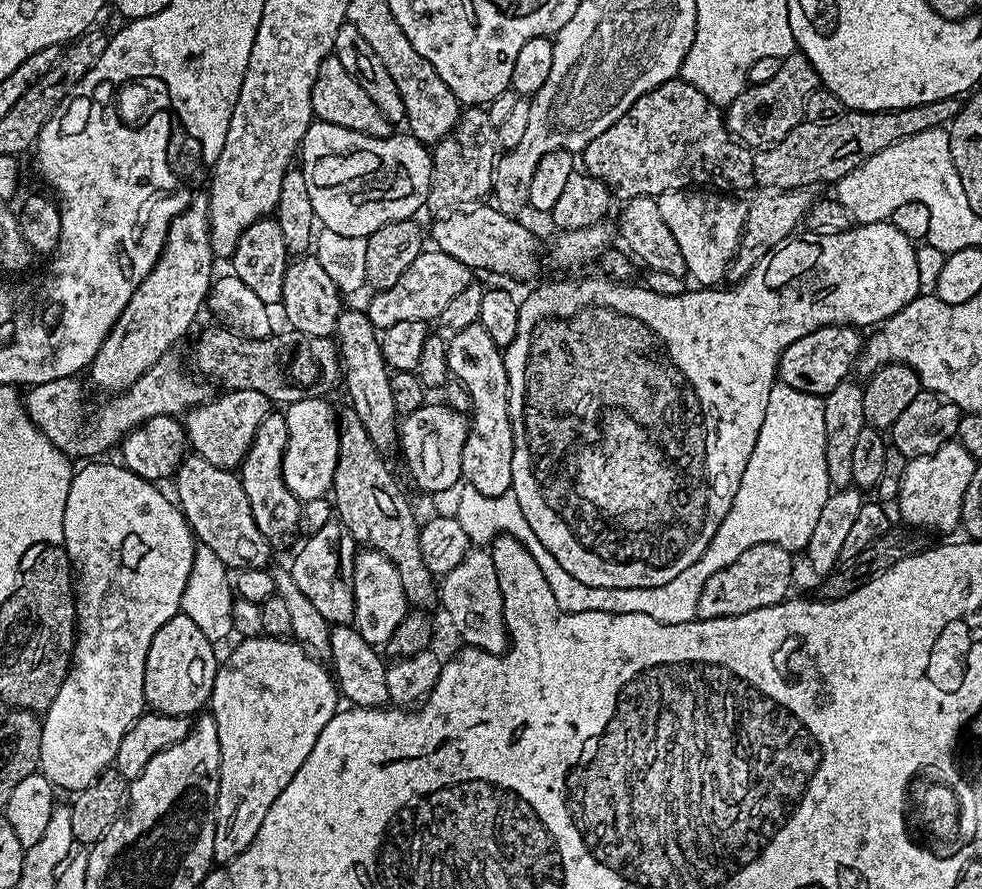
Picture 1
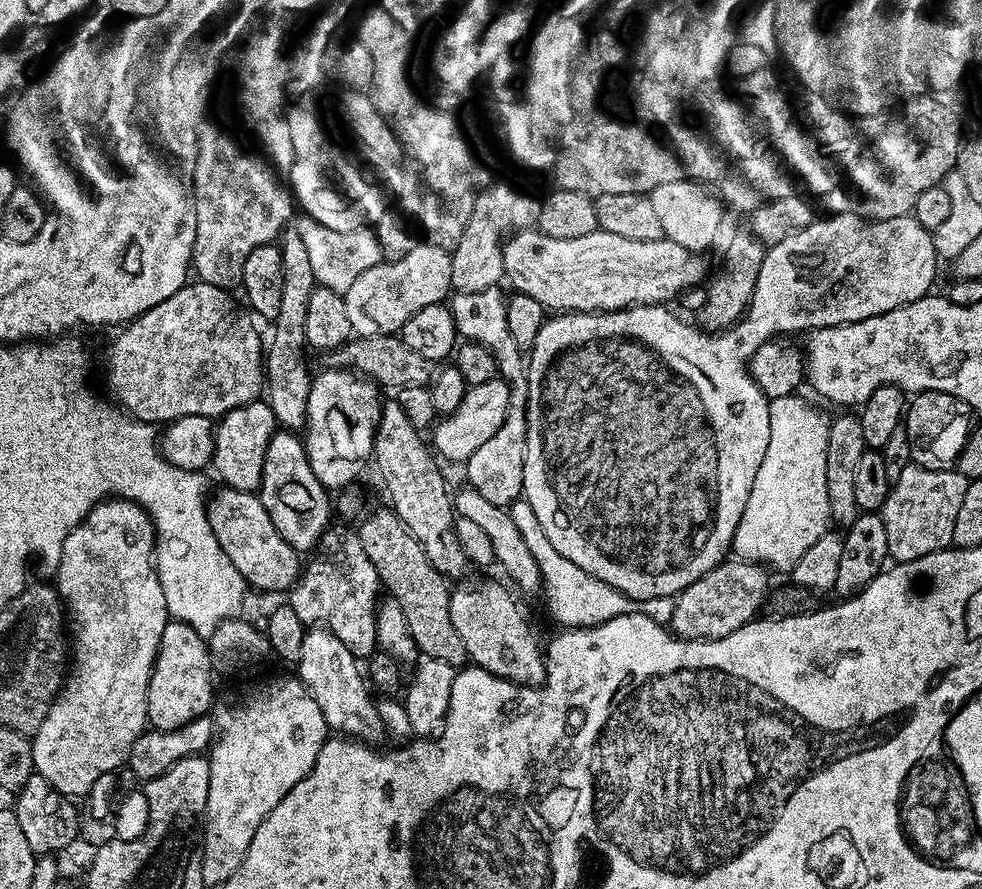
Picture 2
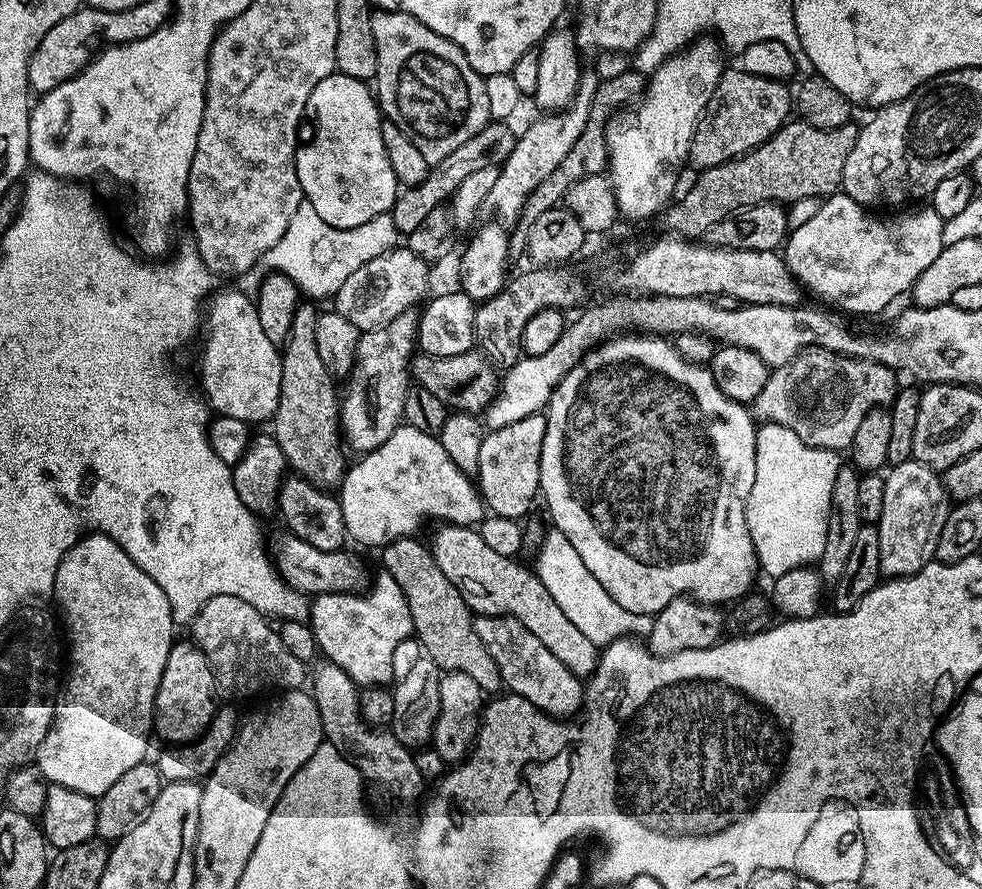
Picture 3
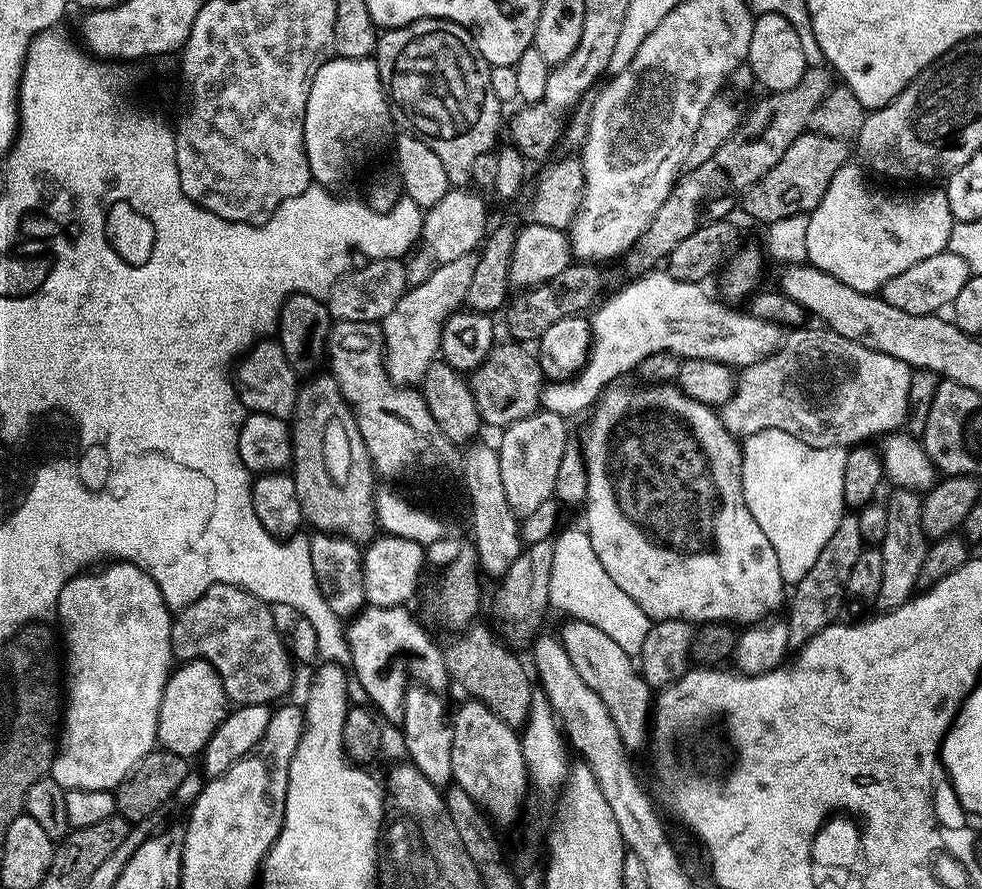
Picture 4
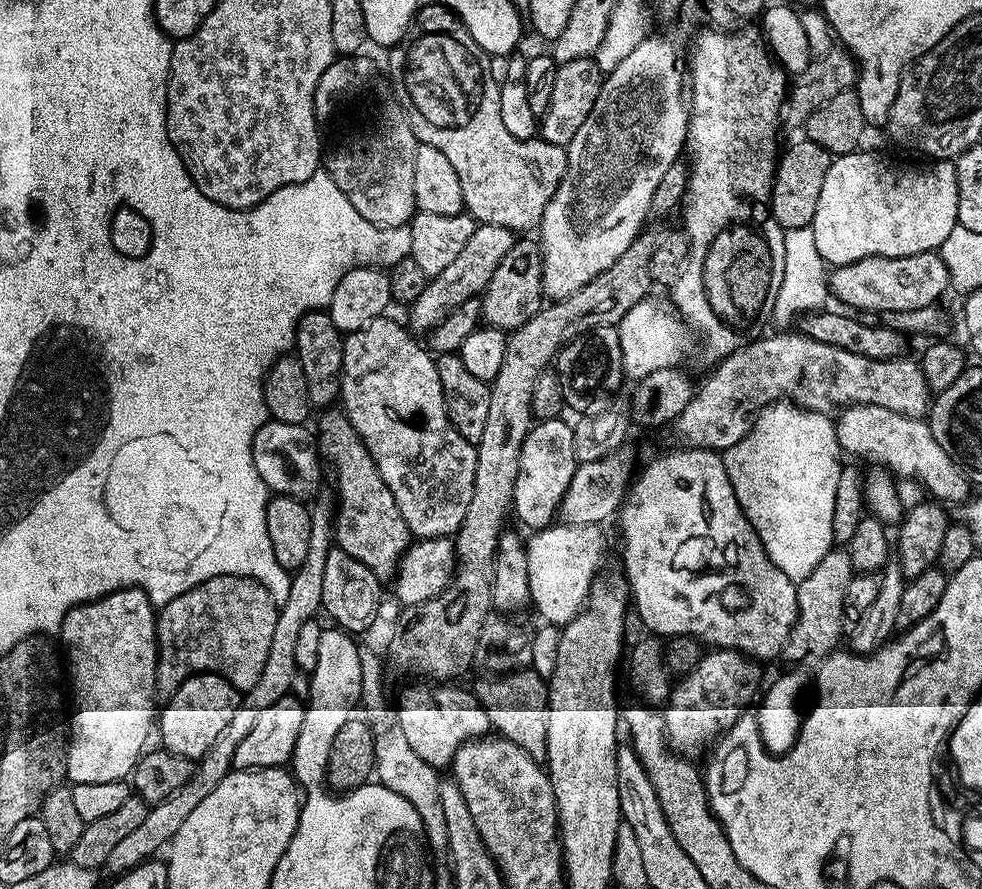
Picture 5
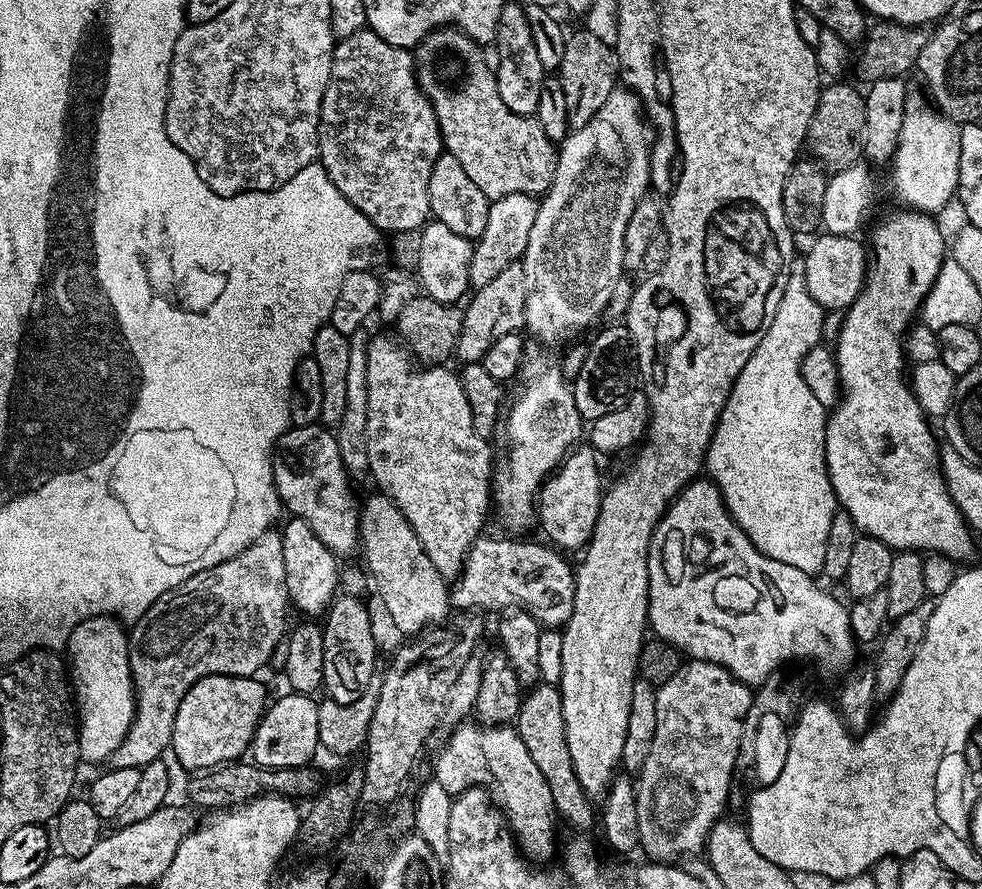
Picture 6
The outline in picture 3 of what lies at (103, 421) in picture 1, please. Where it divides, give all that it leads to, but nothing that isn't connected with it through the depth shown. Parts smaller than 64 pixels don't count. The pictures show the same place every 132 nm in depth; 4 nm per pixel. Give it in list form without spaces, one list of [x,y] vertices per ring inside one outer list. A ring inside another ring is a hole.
[[[222,288],[213,291],[206,304],[208,333],[200,348],[199,391],[213,413],[242,418],[244,424],[255,426],[271,421],[278,410],[282,352],[262,331],[255,299],[236,288]]]

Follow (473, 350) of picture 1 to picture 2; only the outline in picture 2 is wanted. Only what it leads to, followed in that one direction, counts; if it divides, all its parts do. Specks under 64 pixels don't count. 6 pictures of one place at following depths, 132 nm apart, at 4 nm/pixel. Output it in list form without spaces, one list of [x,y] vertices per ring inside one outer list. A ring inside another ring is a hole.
[[[499,287],[487,288],[486,290],[478,290],[477,292],[457,292],[453,291],[450,296],[450,307],[452,317],[456,323],[456,331],[465,341],[481,344],[487,352],[491,352],[496,359],[497,373],[508,384],[510,394],[510,402],[508,403],[508,413],[502,422],[502,426],[498,426],[498,434],[491,436],[486,443],[474,450],[474,454],[466,461],[468,468],[467,483],[474,489],[478,490],[478,494],[482,494],[482,498],[487,498],[490,502],[494,502],[494,506],[499,508],[508,508],[511,504],[521,499],[524,490],[524,459],[526,458],[526,414],[528,413],[528,373],[526,371],[526,356],[518,346],[518,342],[514,342],[514,337],[510,334],[510,325],[506,323],[506,310],[508,309],[508,301],[505,293],[500,293]]]

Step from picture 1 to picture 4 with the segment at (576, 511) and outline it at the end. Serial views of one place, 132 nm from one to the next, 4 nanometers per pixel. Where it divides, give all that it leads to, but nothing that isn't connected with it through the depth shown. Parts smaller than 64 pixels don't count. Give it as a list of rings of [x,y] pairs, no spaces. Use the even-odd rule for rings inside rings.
[[[849,162],[840,167],[838,174],[830,178],[822,202],[812,211],[806,226],[807,263],[826,274],[834,274],[838,282],[854,286],[859,292],[879,293],[884,283],[910,266],[918,266],[922,258],[934,258],[934,254],[948,247],[950,230],[954,219],[950,212],[947,194],[944,190],[928,186],[925,192],[883,192],[867,180],[865,169],[859,163]],[[617,382],[600,393],[599,400],[587,417],[588,433],[582,437],[584,466],[588,475],[588,489],[582,501],[584,508],[582,527],[588,534],[591,555],[598,562],[602,562],[602,570],[606,570],[610,578],[614,578],[614,586],[618,586],[618,590],[626,590],[626,594],[630,594],[630,598],[634,598],[638,607],[653,621],[686,620],[699,626],[708,623],[709,620],[727,620],[737,626],[751,626],[759,624],[767,616],[779,613],[786,600],[786,585],[778,570],[778,554],[774,554],[770,538],[762,534],[762,526],[754,522],[744,501],[742,490],[744,454],[741,441],[729,437],[717,409],[707,408],[702,402],[690,398],[675,383],[653,383],[651,386],[641,386],[642,388],[631,388],[630,385],[623,383]]]

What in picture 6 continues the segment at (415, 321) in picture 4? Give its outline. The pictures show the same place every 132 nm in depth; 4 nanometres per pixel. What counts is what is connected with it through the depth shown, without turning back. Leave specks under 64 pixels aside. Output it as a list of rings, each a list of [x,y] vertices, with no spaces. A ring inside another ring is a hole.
[[[506,194],[489,203],[486,230],[482,230],[482,234],[472,245],[468,283],[473,289],[486,286],[486,282],[492,281],[497,274],[502,274],[506,266],[517,263],[523,257],[539,209],[537,197],[526,194]]]

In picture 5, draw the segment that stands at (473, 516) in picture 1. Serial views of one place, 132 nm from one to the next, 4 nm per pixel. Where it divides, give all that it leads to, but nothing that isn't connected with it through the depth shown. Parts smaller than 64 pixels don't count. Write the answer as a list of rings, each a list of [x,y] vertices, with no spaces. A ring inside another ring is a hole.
[[[772,402],[755,413],[748,435],[723,453],[726,474],[740,509],[758,534],[770,562],[774,562],[774,566],[794,582],[806,578],[806,574],[810,574],[810,570],[814,570],[814,566],[818,566],[834,546],[834,494],[842,467],[842,452],[834,446],[835,439],[836,425],[831,415],[796,402]],[[554,524],[541,527],[537,531],[540,533],[532,541],[527,541],[528,595],[531,607],[536,607],[549,625],[563,626],[581,611],[592,582],[601,571],[604,536],[599,524]]]

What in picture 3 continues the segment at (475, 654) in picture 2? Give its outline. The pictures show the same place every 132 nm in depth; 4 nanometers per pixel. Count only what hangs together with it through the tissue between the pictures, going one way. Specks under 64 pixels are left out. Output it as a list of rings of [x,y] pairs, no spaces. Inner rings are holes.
[[[479,616],[475,617],[476,633],[482,638],[482,646],[490,650],[494,666],[498,666],[500,683],[511,695],[526,698],[536,708],[548,716],[572,718],[584,707],[584,684],[570,672],[554,654],[550,654],[542,642],[534,637],[526,627],[514,617]]]

